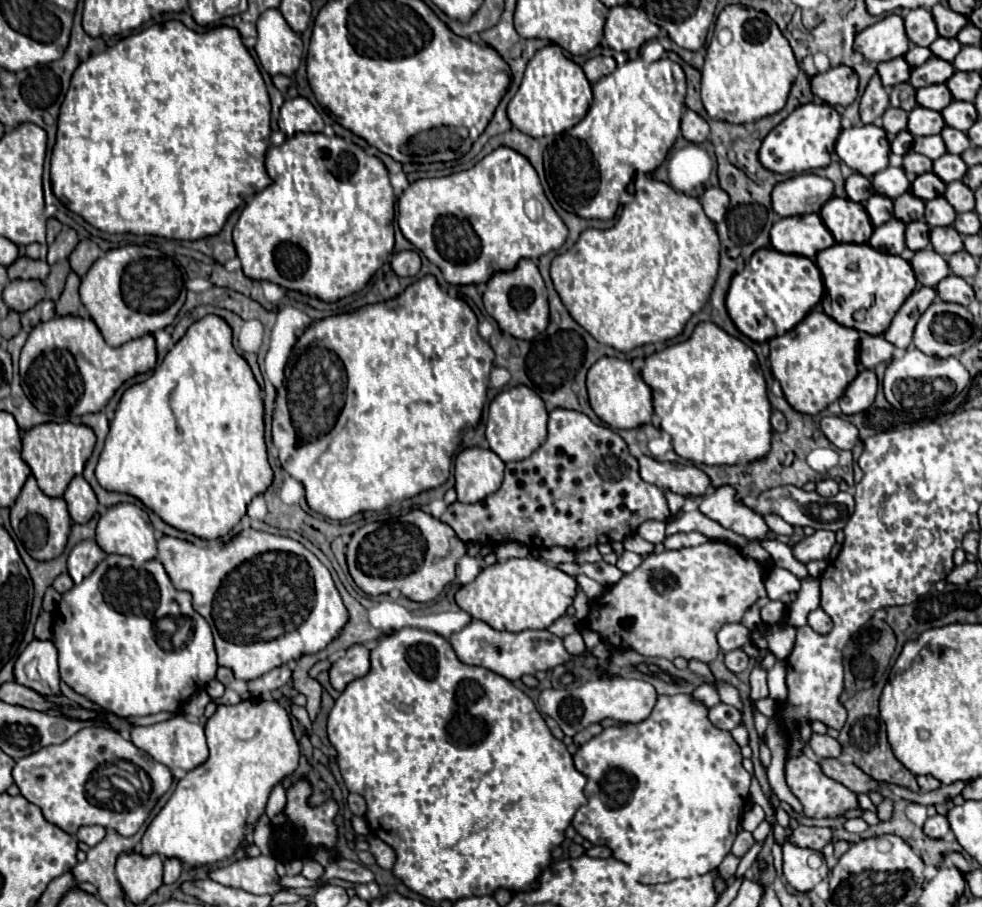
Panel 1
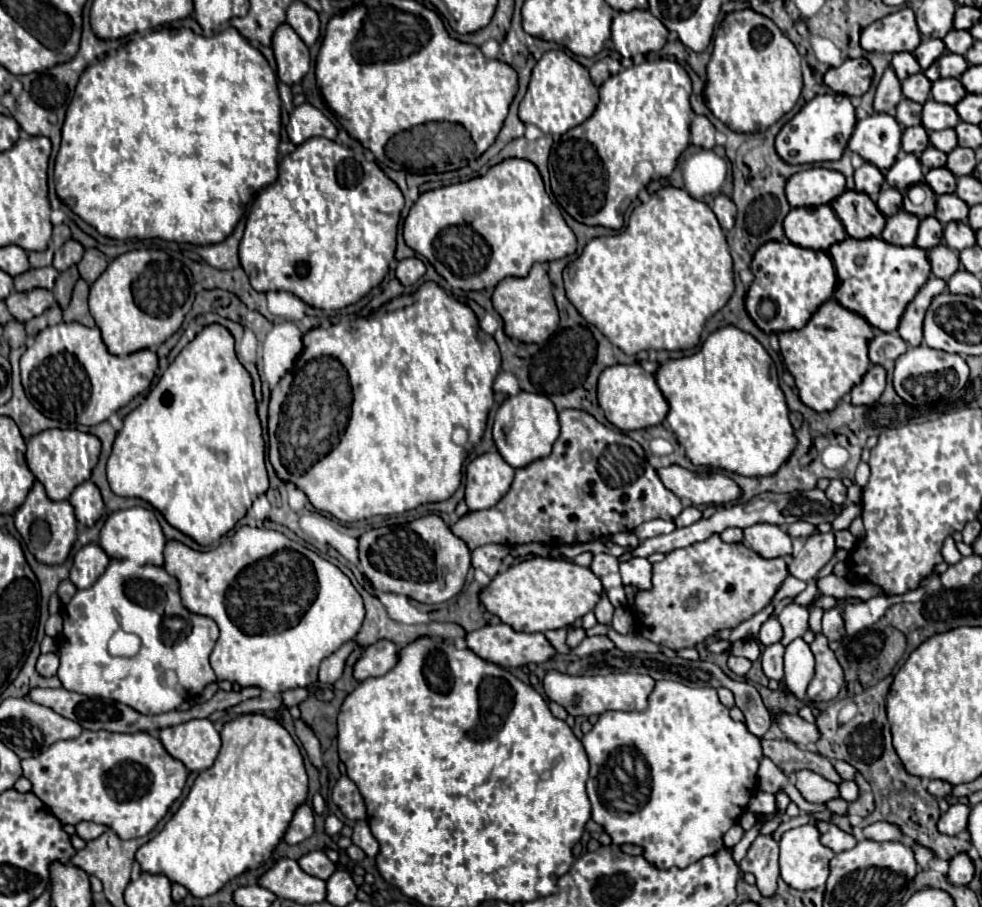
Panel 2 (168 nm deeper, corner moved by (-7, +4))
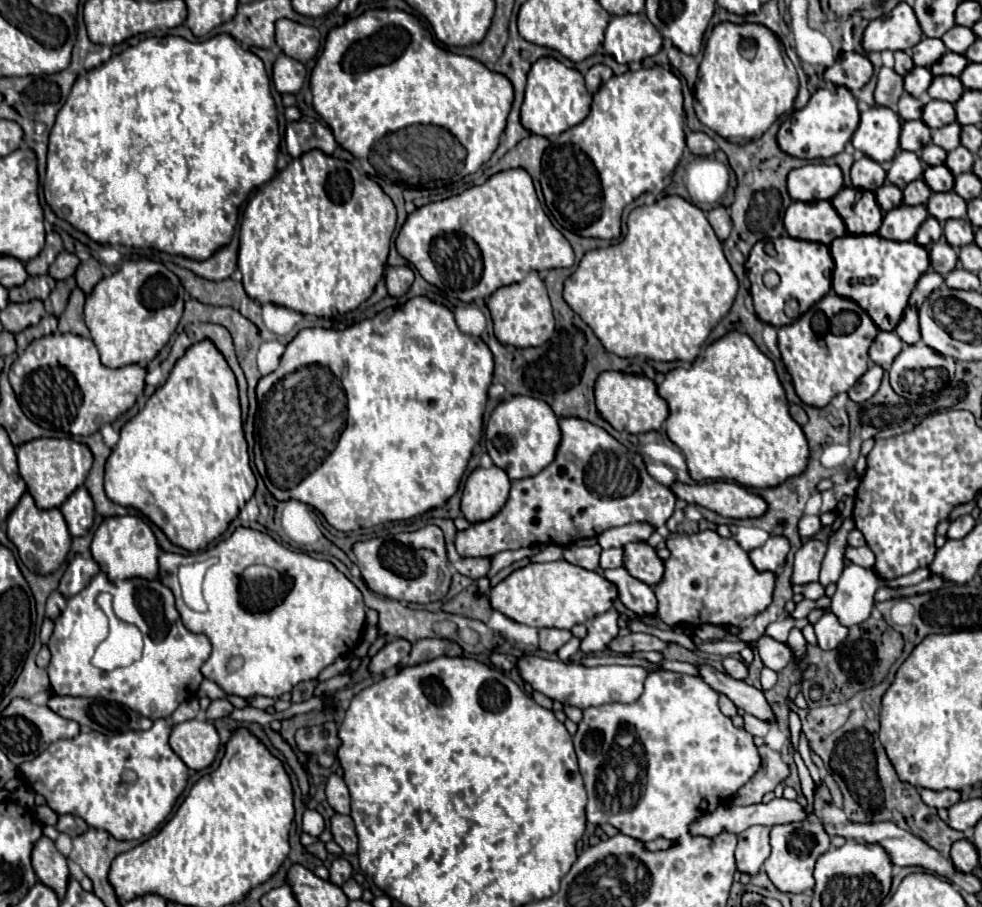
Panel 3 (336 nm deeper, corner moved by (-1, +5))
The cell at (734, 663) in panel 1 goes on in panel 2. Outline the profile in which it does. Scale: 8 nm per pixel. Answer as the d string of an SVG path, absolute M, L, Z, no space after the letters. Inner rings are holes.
M730 656L728 658L728 668L736 674L736 676L744 676L748 670L750 670L752 662L746 660L746 658L736 658L736 656Z

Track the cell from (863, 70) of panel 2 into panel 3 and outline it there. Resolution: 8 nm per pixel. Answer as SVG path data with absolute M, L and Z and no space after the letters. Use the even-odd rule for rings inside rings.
M860 53L840 55L836 63L824 73L826 81L832 81L834 85L842 85L852 93L860 91L870 77L872 77L872 63Z

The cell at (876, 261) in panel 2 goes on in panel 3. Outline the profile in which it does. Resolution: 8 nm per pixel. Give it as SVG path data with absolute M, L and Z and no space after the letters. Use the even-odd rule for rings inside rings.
M844 235L844 237L838 237L836 241L830 243L830 255L834 259L834 277L832 277L834 293L844 297L844 299L858 303L870 315L870 319L874 321L874 325L880 331L894 331L896 329L896 325L904 313L904 307L908 305L910 293L912 293L916 281L930 267L928 251L922 245L916 245L914 241L904 241L904 243L888 241L880 235Z

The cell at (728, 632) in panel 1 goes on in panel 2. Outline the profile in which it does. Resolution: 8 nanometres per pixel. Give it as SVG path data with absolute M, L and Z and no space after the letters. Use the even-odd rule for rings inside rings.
M708 638L704 642L706 650L712 654L720 654L720 652L730 652L730 642L728 640L716 640L716 638Z

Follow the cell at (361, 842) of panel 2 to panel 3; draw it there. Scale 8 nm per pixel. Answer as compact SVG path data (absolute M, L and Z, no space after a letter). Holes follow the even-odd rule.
M334 815L330 823L334 841L344 849L346 855L354 855L358 851L358 837L354 831L354 821L348 815Z

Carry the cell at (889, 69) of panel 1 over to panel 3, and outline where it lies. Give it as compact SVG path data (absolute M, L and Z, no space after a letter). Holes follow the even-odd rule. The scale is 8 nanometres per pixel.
M896 51L894 57L896 57L894 71L896 71L898 75L906 75L906 73L914 67L914 61L912 61L912 57L910 57L908 53L904 53L904 51Z

